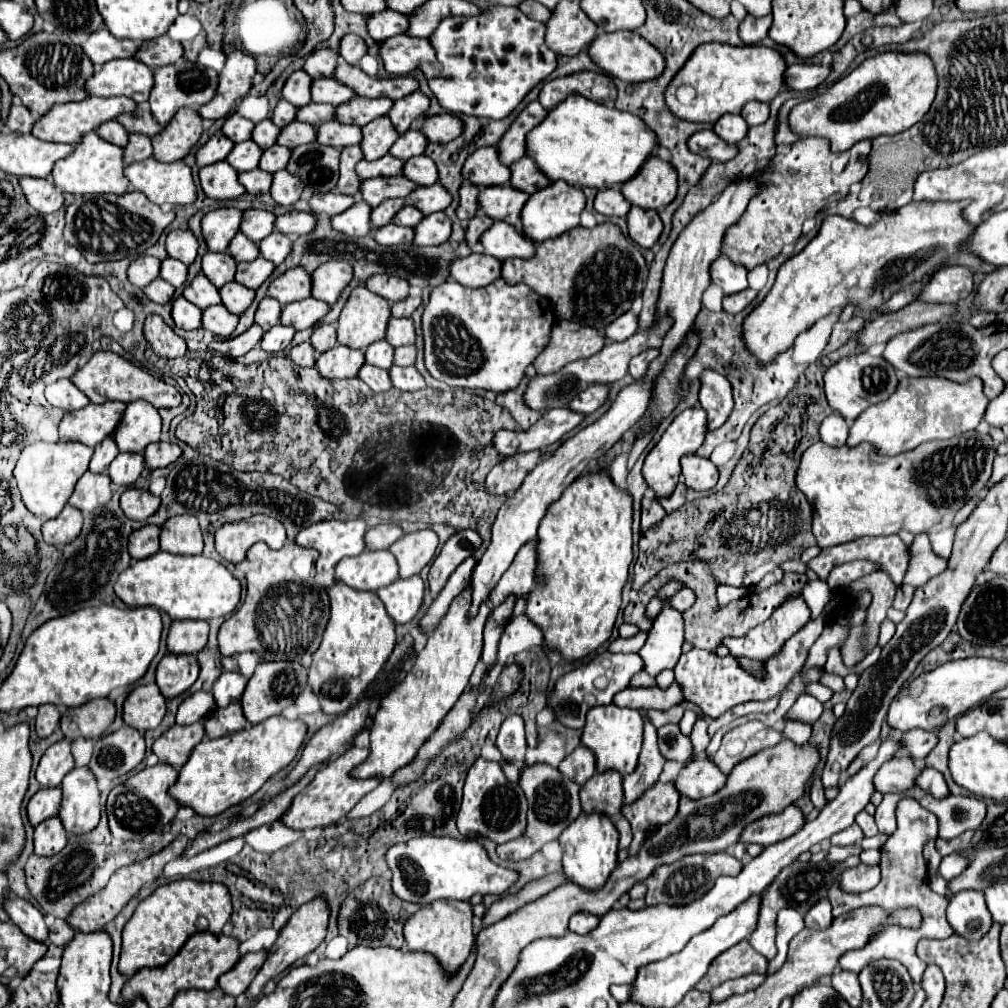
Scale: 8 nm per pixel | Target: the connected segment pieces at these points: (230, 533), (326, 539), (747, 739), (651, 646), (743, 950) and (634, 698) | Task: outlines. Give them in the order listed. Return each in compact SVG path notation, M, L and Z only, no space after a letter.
M255 515L251 519L225 523L215 531L217 553L235 565L245 559L247 549L257 541L265 541L271 549L281 549L285 545L285 527L269 515Z
M363 519L321 521L299 531L295 543L319 551L317 573L331 571L343 557L359 555L365 549L363 535L367 525Z
M749 721L725 733L717 753L705 753L705 757L727 775L735 763L753 757L763 749L775 747L781 737L783 735L779 731L763 725L761 721Z
M663 607L663 611L653 621L647 643L639 651L645 671L655 677L663 669L673 669L681 657L681 645L683 615L671 607Z
M741 941L735 947L723 951L723 955L715 957L711 963L707 975L697 983L699 991L711 991L723 981L737 979L739 975L749 973L765 973L767 971L767 959L763 955L755 953L749 941Z
M673 681L667 689L661 687L627 687L619 691L613 699L617 707L631 707L631 709L657 709L667 711L673 705L683 703L683 689L677 681Z

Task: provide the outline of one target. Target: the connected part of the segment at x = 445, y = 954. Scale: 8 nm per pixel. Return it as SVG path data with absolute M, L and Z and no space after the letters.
M435 901L429 903L425 907L421 907L417 913L413 913L407 921L405 921L405 943L409 951L425 951L431 953L439 965L443 967L443 971L447 975L455 975L461 965L465 963L465 959L471 953L475 935L473 935L473 911L471 911L471 903L469 901Z

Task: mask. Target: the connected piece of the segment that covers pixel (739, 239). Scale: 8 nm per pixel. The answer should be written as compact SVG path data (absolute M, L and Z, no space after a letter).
M807 137L807 139L799 139L797 143L793 143L791 151L787 155L775 155L769 163L769 167L759 175L761 181L761 191L755 199L751 199L747 211L743 213L743 217L739 219L739 223L735 223L733 227L727 229L727 235L723 239L723 253L733 261L739 263L743 267L747 267L749 271L755 269L761 263L767 263L771 257L779 255L781 249L785 245L793 245L799 235L801 235L801 225L805 219L815 217L819 211L823 211L831 201L839 201L849 193L849 187L853 183L859 183L869 169L867 163L867 155L871 151L871 139L859 141L849 149L849 161L845 165L845 169L841 173L833 173L831 163L835 161L835 153L829 149L829 141L821 139L821 137Z

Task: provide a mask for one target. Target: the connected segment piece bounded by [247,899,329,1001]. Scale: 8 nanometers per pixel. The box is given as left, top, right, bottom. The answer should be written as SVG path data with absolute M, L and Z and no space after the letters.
M313 899L311 903L305 903L303 907L299 907L289 923L283 927L283 931L279 933L277 941L273 943L273 947L267 951L267 959L263 963L263 967L259 969L257 977L253 979L253 983L249 985L247 989L247 999L253 1001L257 997L263 995L263 987L267 985L267 981L275 979L277 975L281 975L285 969L289 969L297 959L309 955L311 951L315 951L319 947L319 943L325 939L325 933L327 933L327 919L329 919L329 909L327 909L327 903L325 899Z

